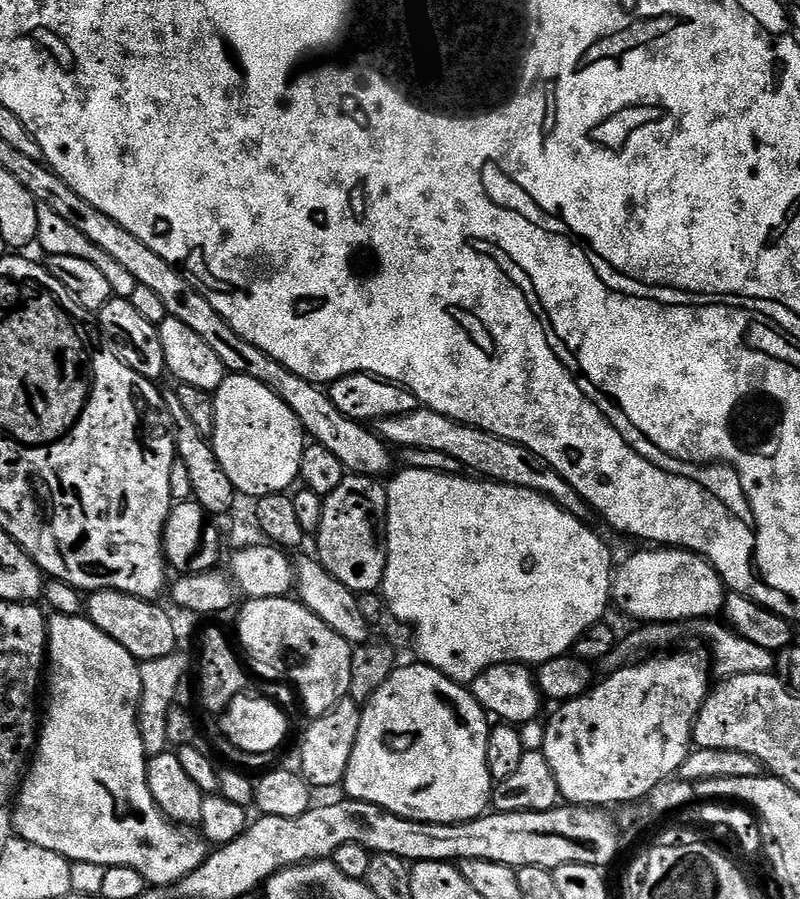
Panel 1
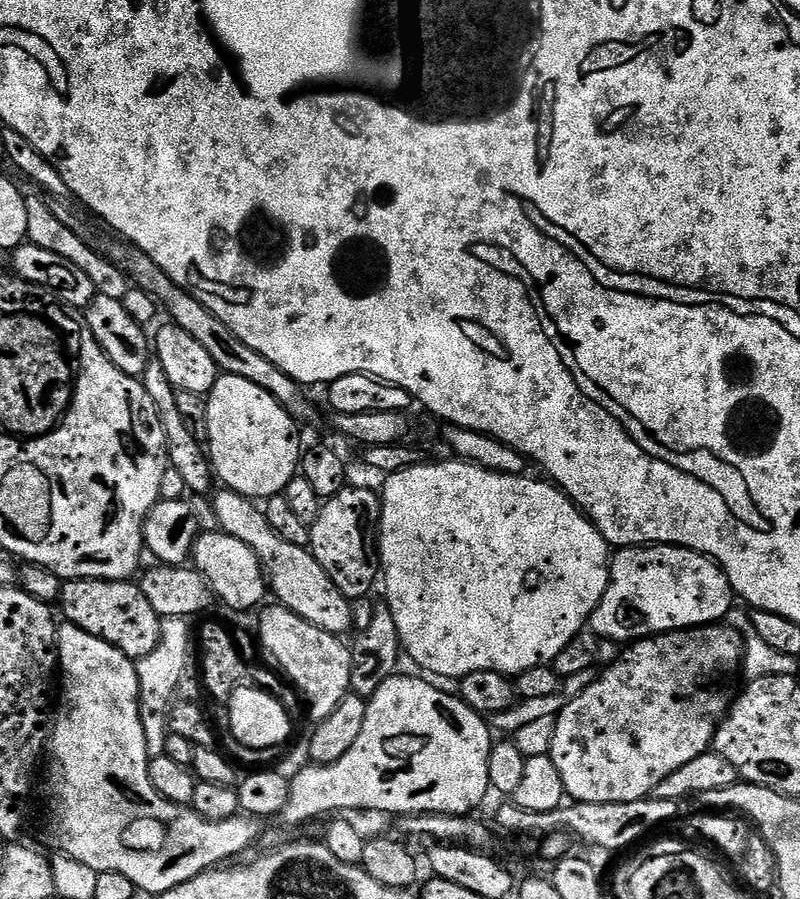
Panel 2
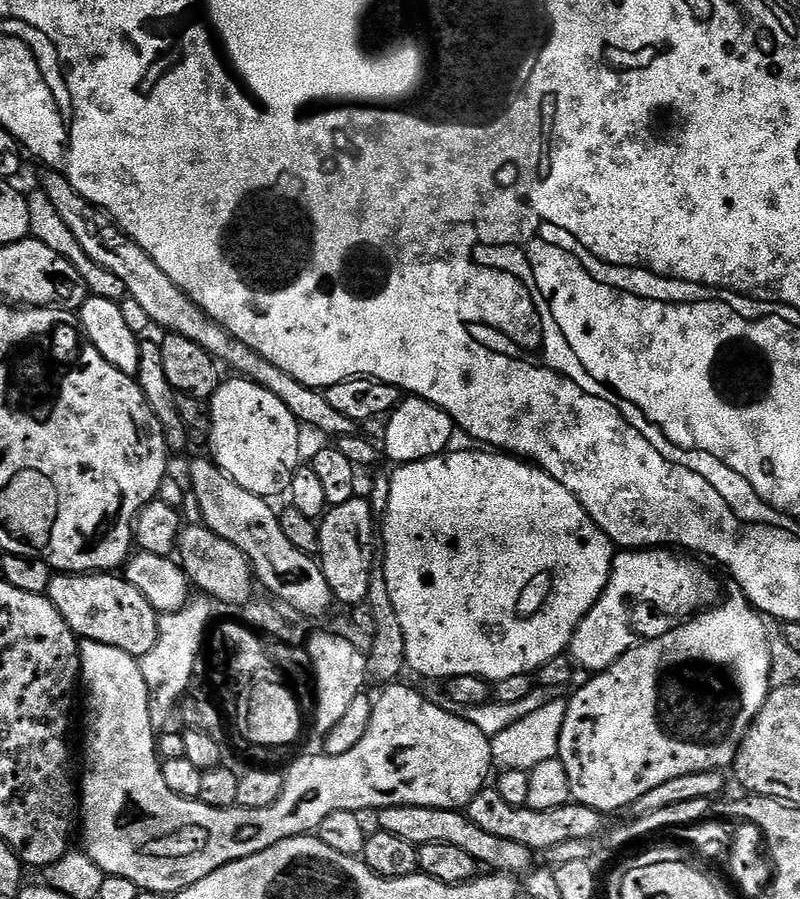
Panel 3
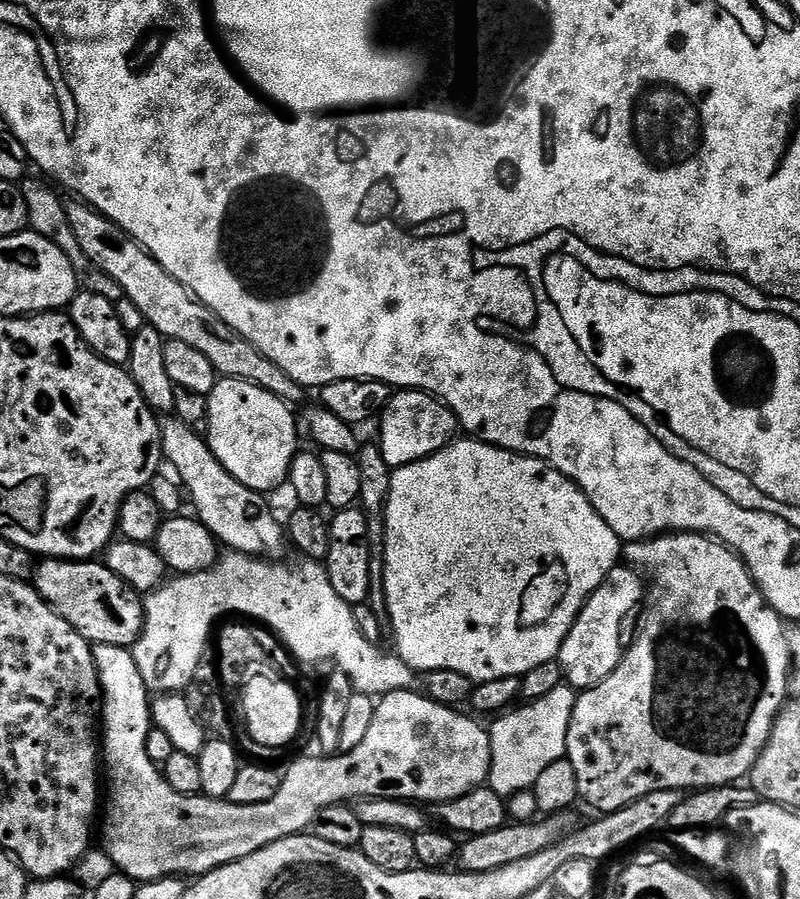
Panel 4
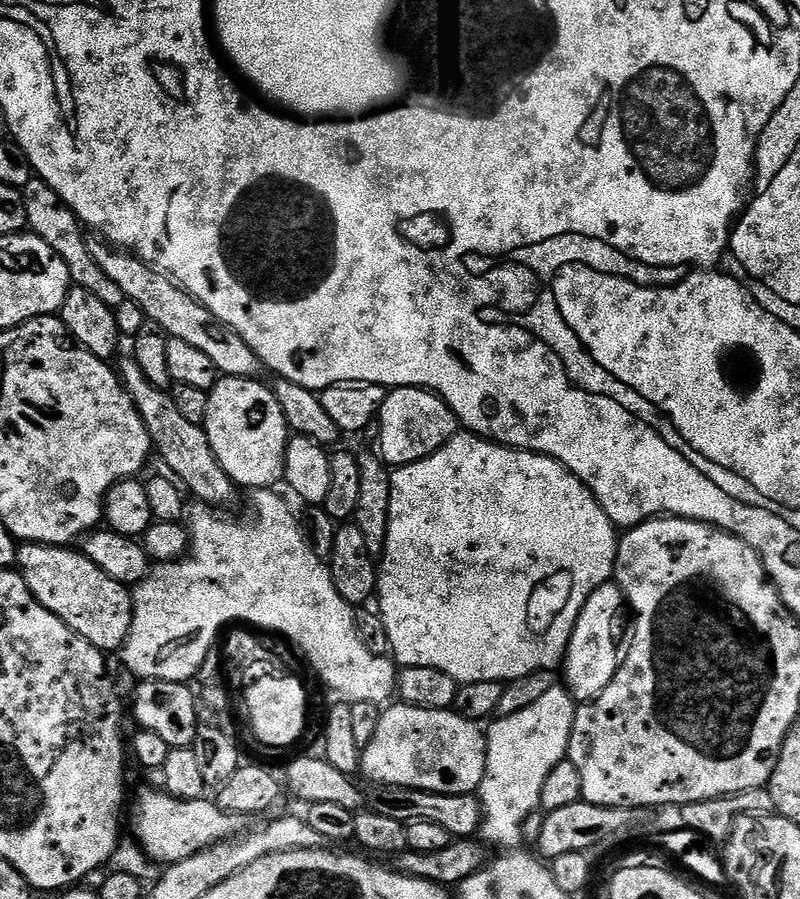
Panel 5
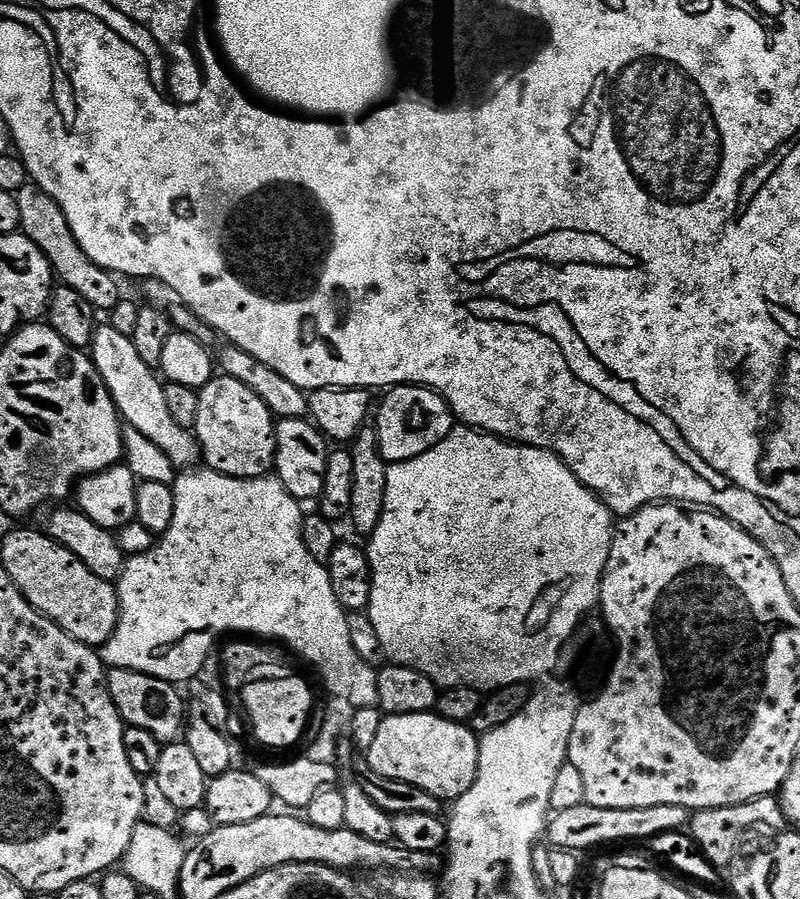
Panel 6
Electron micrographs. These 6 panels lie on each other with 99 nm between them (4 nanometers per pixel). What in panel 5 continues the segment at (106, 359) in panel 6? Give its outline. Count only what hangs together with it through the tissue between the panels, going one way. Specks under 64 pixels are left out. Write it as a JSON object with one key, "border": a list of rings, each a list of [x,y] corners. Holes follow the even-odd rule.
{"border":[[[127,359],[121,362],[120,368],[118,364],[118,375],[123,380],[124,388],[128,391],[134,406],[140,411],[142,422],[152,439],[153,449],[158,456],[160,452],[165,466],[169,468],[165,469],[189,493],[192,491],[200,499],[197,501],[201,505],[217,506],[216,504],[230,503],[235,498],[236,492],[238,493],[237,485],[233,484],[232,479],[224,473],[222,466],[216,460],[216,455],[203,427],[194,422],[186,422],[186,418],[182,418],[182,414],[178,414],[171,395],[165,389],[151,384],[146,378],[146,374],[142,374],[135,359]]]}

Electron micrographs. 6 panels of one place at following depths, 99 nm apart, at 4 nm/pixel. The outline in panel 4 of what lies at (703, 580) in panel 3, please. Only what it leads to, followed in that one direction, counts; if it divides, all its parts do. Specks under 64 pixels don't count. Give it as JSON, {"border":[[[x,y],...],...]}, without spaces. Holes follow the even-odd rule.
{"border":[[[624,564],[616,565],[608,572],[606,579],[579,612],[570,634],[563,640],[557,656],[557,664],[564,674],[565,683],[581,692],[602,682],[620,665],[618,657],[618,624],[620,618],[634,606],[638,594],[646,594],[645,583],[635,569]]]}

